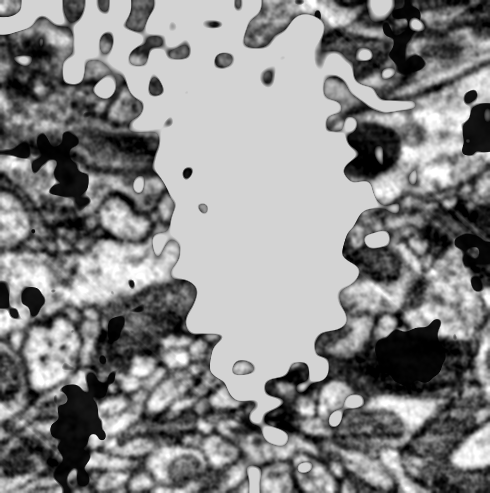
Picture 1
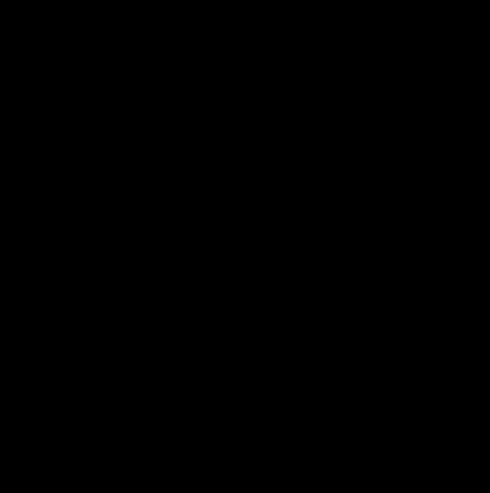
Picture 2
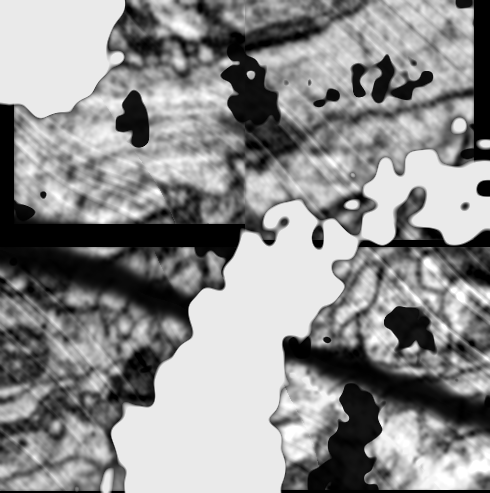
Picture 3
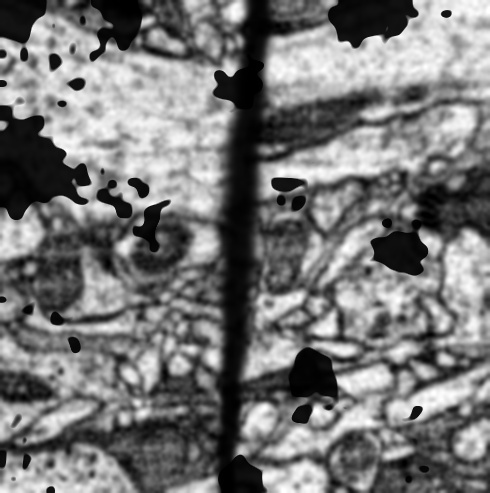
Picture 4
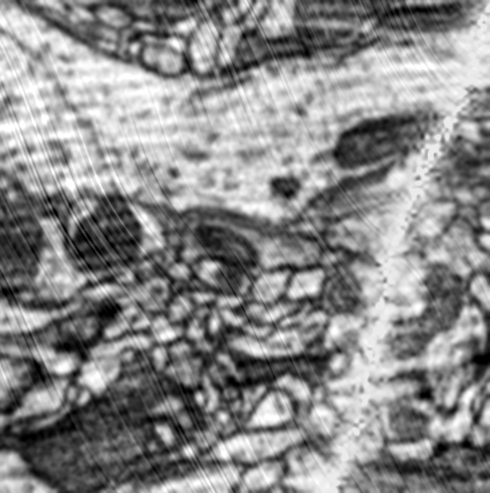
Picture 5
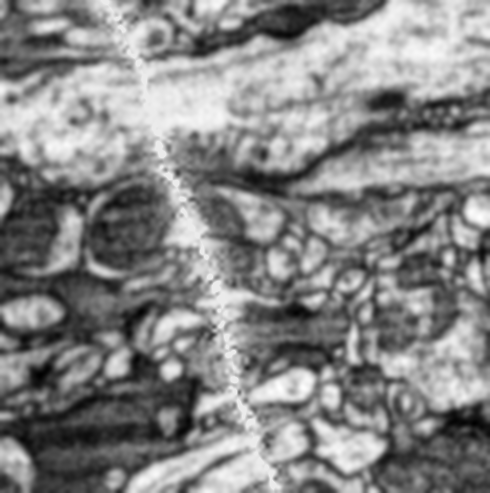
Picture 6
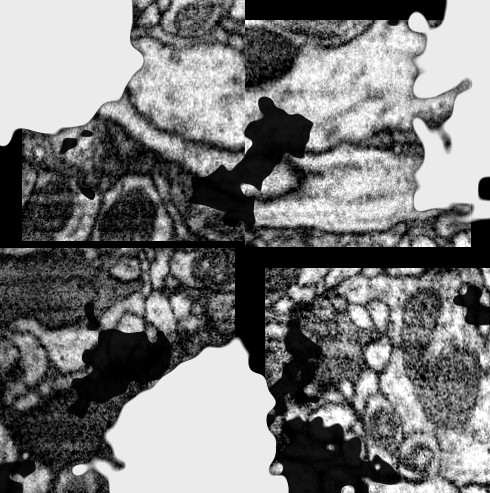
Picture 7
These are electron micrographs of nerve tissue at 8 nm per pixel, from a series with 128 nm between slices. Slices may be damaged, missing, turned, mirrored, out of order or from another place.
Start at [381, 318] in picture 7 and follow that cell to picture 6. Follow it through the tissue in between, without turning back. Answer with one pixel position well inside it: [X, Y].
[350, 280]

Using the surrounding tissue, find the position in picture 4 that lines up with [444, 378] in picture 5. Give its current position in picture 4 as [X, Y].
[401, 365]

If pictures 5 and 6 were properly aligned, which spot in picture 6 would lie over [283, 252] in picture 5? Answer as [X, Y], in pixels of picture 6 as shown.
[281, 233]

